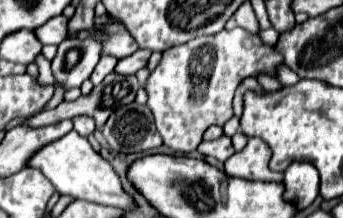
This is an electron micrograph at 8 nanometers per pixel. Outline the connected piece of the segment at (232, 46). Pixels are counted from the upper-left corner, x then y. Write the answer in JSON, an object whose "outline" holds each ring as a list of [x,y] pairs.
{"outline":[[[244,28],[222,30],[168,48],[144,86],[148,92],[146,104],[154,114],[154,124],[164,144],[174,152],[194,152],[208,126],[224,126],[232,116],[232,98],[238,84],[248,76],[258,78],[260,74],[276,78],[278,66],[284,64],[282,60],[276,48],[264,44],[258,40],[258,34],[250,34]]]}

